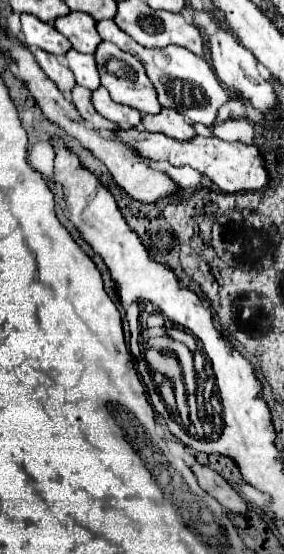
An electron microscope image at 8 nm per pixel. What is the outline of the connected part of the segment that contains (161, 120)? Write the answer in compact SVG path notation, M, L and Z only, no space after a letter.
M163 109L159 115L143 115L143 125L149 133L163 133L177 141L189 141L197 135L193 125L171 109Z

